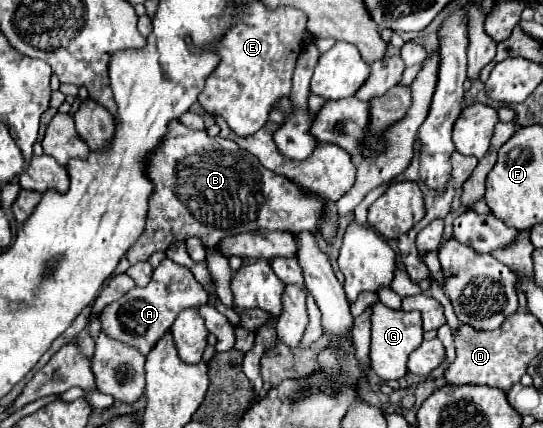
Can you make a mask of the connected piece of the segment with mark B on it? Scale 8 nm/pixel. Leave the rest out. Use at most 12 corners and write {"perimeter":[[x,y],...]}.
{"perimeter":[[178,119],[150,153],[140,263],[180,237],[314,231],[324,203]]}

